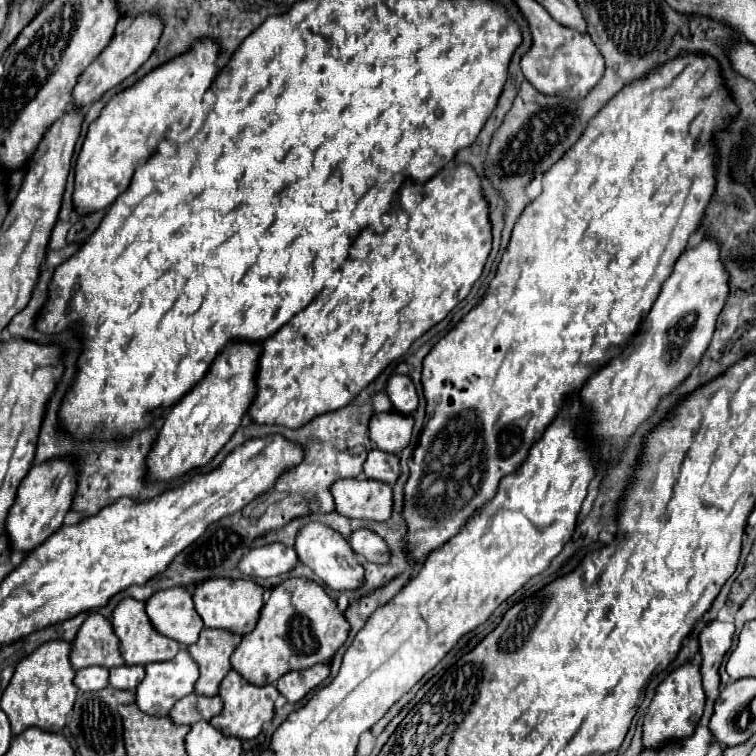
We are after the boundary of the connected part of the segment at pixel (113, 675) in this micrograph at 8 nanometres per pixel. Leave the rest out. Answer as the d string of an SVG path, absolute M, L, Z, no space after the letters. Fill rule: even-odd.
M119 666L109 670L109 684L119 690L135 690L137 684L143 680L145 668L135 666Z

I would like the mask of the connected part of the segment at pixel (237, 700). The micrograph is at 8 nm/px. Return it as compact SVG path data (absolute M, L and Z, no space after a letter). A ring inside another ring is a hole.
M231 670L221 686L219 686L219 696L223 700L223 712L211 720L211 726L223 732L225 736L235 736L239 740L253 740L261 734L263 726L271 722L273 718L273 702L279 696L275 686L253 686L245 682L235 670Z

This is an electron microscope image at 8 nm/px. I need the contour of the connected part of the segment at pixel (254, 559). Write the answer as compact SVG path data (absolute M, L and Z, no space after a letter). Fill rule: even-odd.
M283 544L253 548L239 562L239 570L249 578L273 578L287 574L297 566L297 552Z

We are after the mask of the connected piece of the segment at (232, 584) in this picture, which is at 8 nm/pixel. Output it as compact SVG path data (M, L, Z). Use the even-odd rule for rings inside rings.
M213 578L195 588L193 600L195 600L195 610L199 612L207 628L219 628L243 636L249 634L257 624L257 616L263 606L263 588L251 580Z

